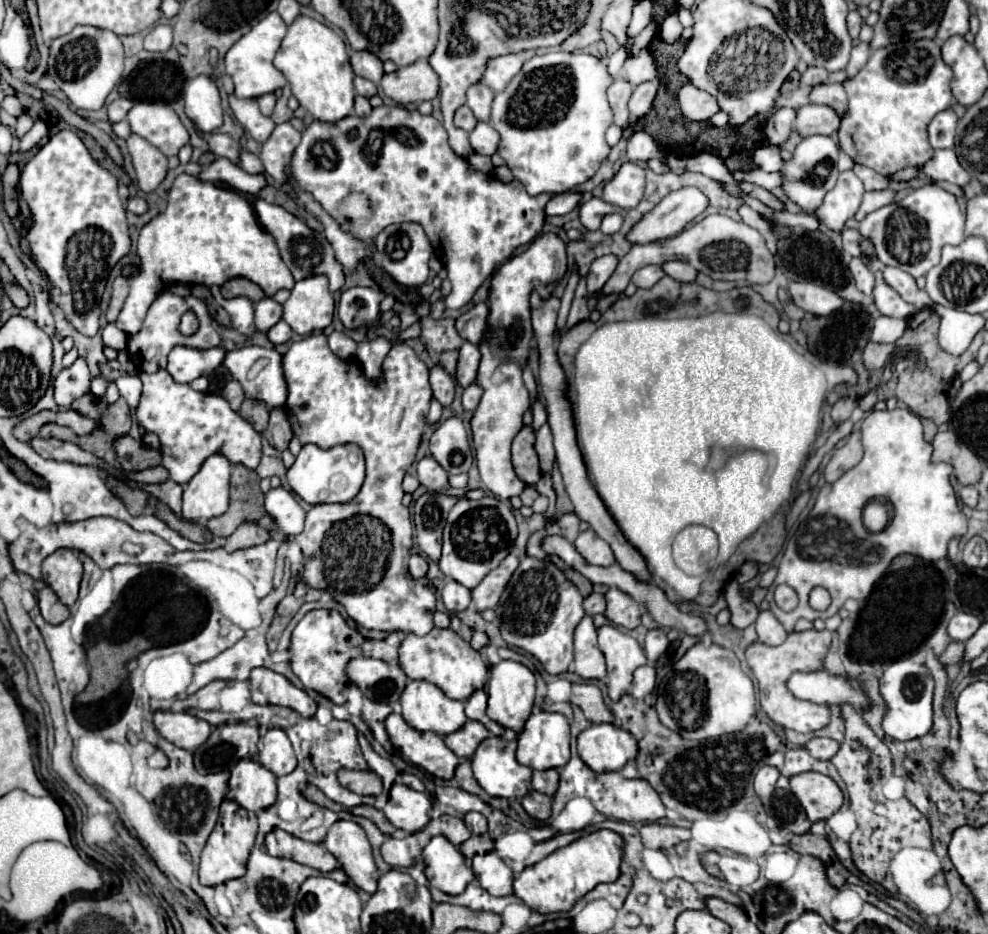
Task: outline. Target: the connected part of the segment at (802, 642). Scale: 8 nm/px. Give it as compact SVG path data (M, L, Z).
M812 629L812 631L790 633L786 637L786 641L778 647L770 647L770 645L756 641L754 645L750 645L746 649L746 661L758 681L758 689L760 689L758 697L760 697L762 711L776 725L780 725L784 729L794 729L798 733L812 733L812 731L818 731L830 723L830 705L816 705L810 701L800 701L786 687L788 677L796 671L812 673L812 671L824 669L824 657L828 655L830 641L832 641L832 633L828 629L824 629L824 631Z

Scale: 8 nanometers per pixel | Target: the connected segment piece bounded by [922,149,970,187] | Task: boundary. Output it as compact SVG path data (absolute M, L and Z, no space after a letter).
M952 149L934 151L932 159L922 167L922 171L932 179L944 179L960 187L970 181L970 175L960 167L956 153Z

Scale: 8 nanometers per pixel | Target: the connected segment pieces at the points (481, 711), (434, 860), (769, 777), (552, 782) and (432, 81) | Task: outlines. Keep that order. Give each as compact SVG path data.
M484 689L472 693L472 697L466 699L466 715L468 715L468 719L480 721L492 735L498 735L498 737L504 735L504 727L486 715L486 693L484 693Z
M442 835L432 837L426 845L424 863L430 885L448 895L460 895L474 881L474 873L466 865L464 855Z
M770 765L762 767L756 773L756 777L754 777L754 789L756 789L756 793L758 793L760 799L768 799L774 793L778 777L780 777L778 769L776 767L770 767Z
M546 769L546 771L534 771L532 777L532 787L548 797L552 797L558 789L558 771L556 769Z
M416 61L384 75L380 87L398 105L422 103L438 95L438 77L428 61Z

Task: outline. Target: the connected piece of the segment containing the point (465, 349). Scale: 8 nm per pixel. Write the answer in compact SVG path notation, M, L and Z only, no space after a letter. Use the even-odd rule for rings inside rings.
M466 341L460 347L460 359L458 359L458 373L456 379L462 387L468 387L476 379L476 369L480 363L480 351L476 345Z

